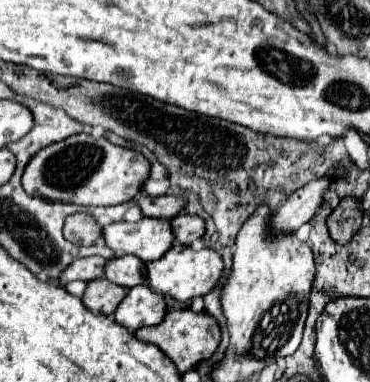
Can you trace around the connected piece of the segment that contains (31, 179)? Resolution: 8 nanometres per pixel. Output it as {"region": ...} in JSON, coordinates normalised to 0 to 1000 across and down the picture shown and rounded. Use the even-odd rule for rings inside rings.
{"region":[[[214,348],[111,390],[68,437],[62,495],[84,510],[203,537],[322,537],[354,526],[397,474],[408,427],[365,390]]]}

